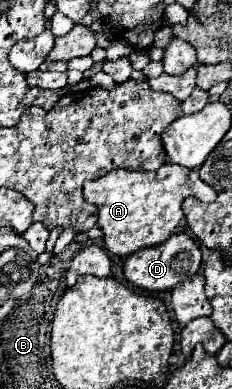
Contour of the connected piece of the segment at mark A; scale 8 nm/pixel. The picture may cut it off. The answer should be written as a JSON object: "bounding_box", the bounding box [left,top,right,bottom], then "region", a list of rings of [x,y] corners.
{"bounding_box":[84,162,216,256],"region":[[[166,162],[154,172],[114,170],[84,184],[84,198],[98,206],[98,226],[104,232],[104,244],[108,252],[116,256],[128,256],[140,248],[168,240],[184,218],[182,202],[188,196],[202,202],[216,200],[216,192],[200,180],[198,170],[182,168],[172,162]]]}

